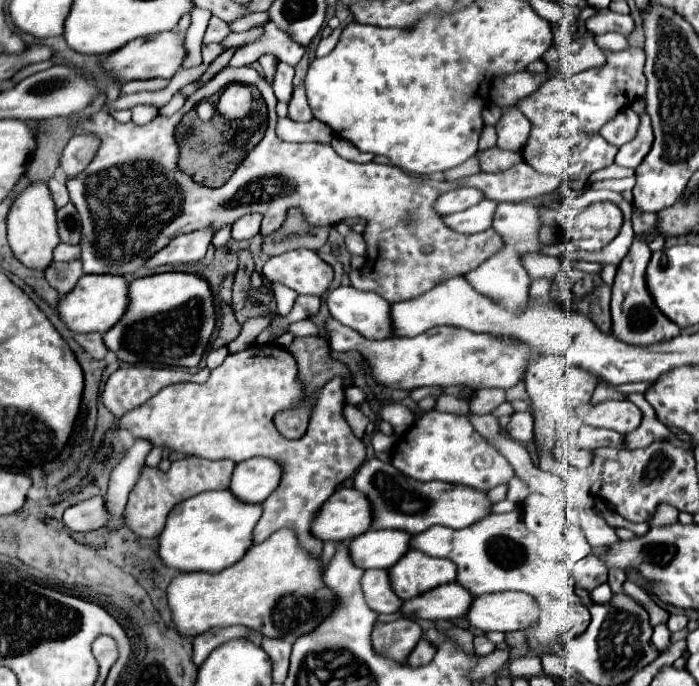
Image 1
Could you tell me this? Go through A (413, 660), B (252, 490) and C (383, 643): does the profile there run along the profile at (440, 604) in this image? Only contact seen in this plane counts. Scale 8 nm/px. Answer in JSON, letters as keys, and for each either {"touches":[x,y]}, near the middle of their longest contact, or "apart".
{"A":"apart","B":"apart","C":{"touches":[407,616]}}

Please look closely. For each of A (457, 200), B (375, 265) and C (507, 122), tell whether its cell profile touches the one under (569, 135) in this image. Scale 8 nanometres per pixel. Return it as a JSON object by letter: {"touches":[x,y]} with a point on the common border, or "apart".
{"A":"apart","B":{"touches":[544,173]},"C":{"touches":[529,123]}}

